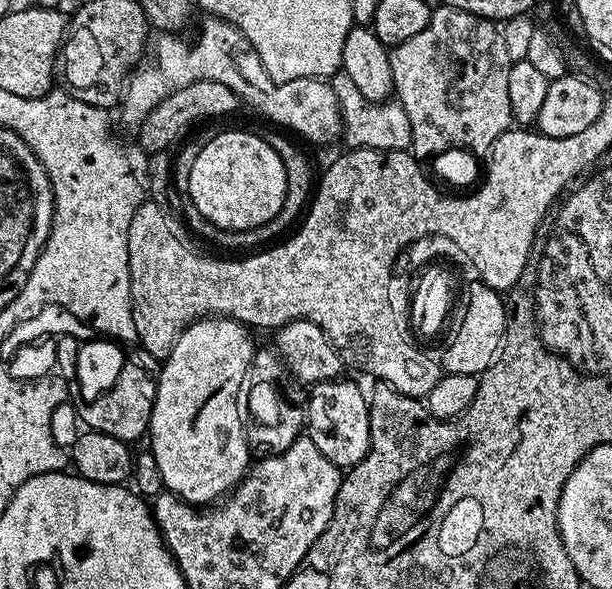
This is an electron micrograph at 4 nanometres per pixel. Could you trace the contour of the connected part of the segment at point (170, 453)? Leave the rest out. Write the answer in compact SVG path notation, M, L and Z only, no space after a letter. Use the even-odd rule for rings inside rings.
M198 319L181 331L172 352L159 368L154 409L148 426L152 459L156 462L161 481L165 483L163 486L188 504L215 504L221 497L227 496L249 470L250 458L244 452L244 423L240 420L240 390L252 363L251 334L253 332L237 319Z

